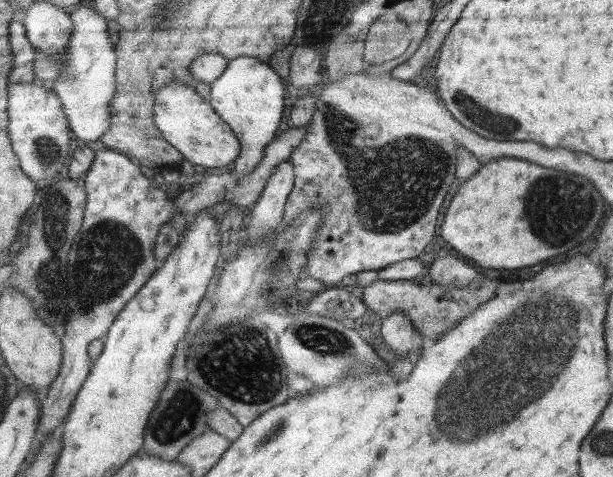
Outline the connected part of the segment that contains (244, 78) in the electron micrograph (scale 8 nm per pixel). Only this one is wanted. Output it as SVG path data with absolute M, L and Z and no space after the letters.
M238 57L210 83L210 107L228 123L241 142L241 154L233 162L233 176L250 174L262 160L265 146L275 137L286 108L285 86L278 73L257 57Z

